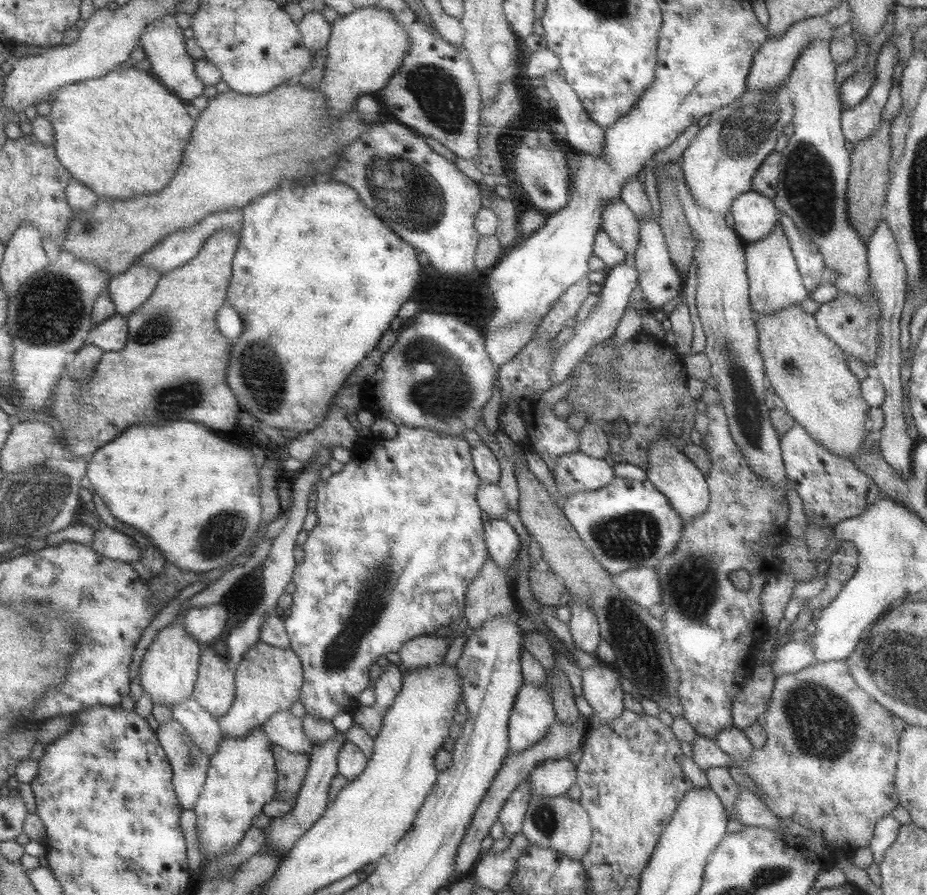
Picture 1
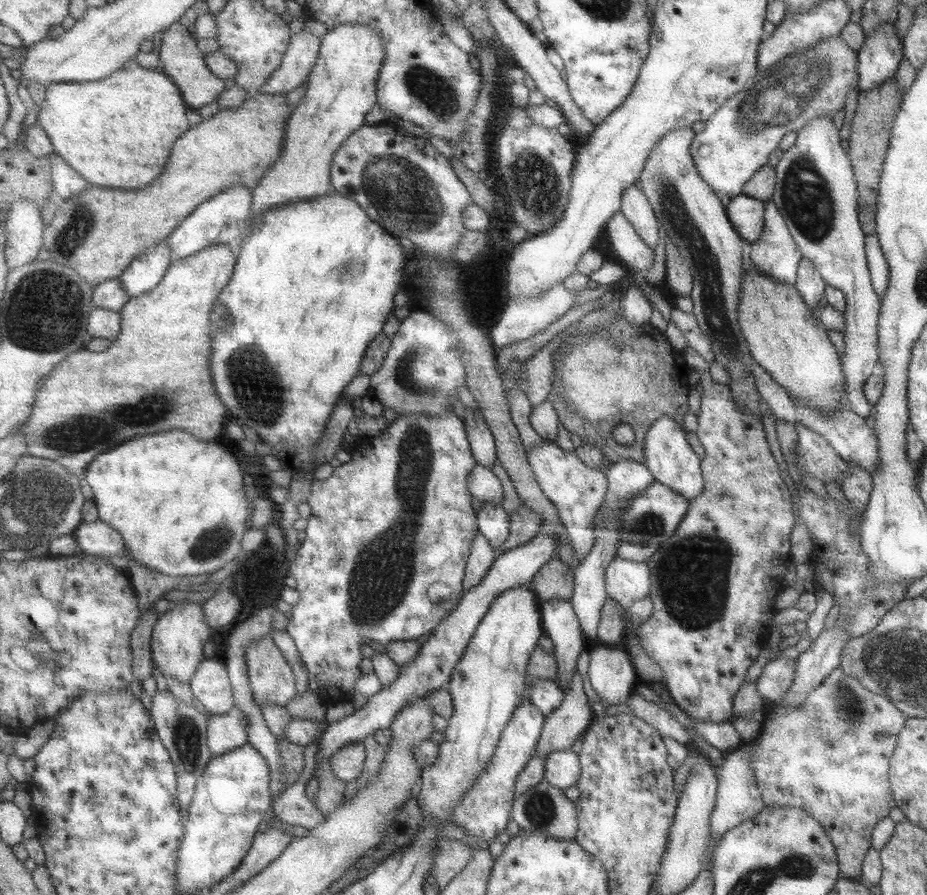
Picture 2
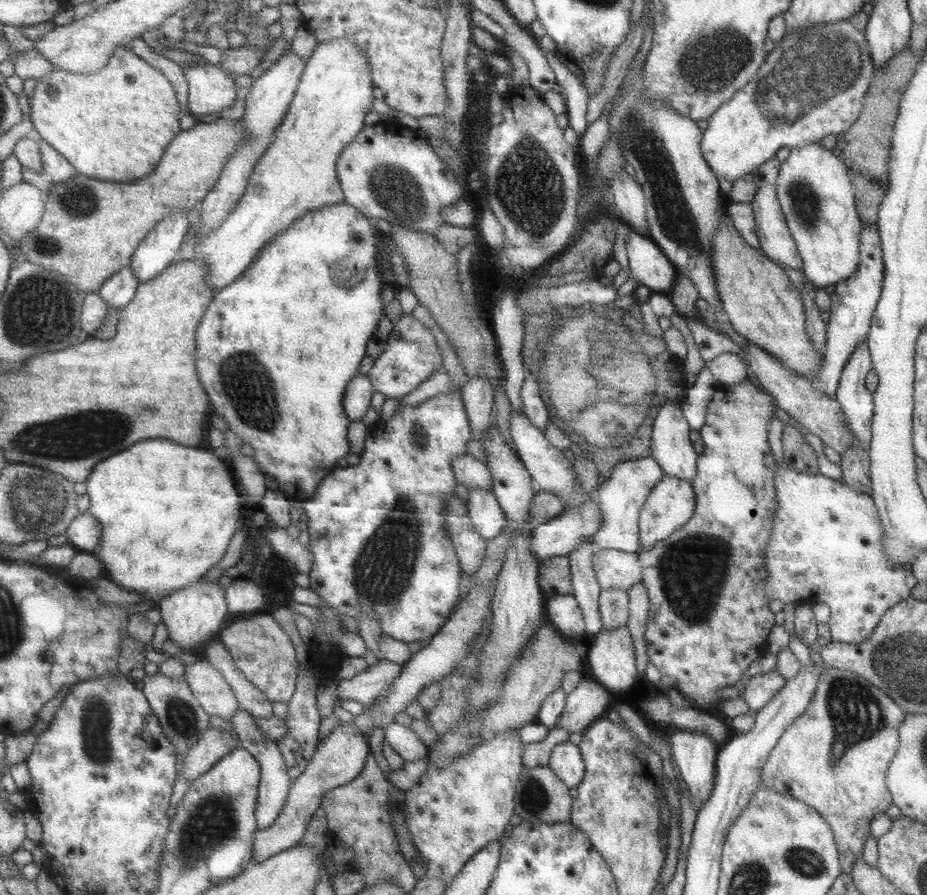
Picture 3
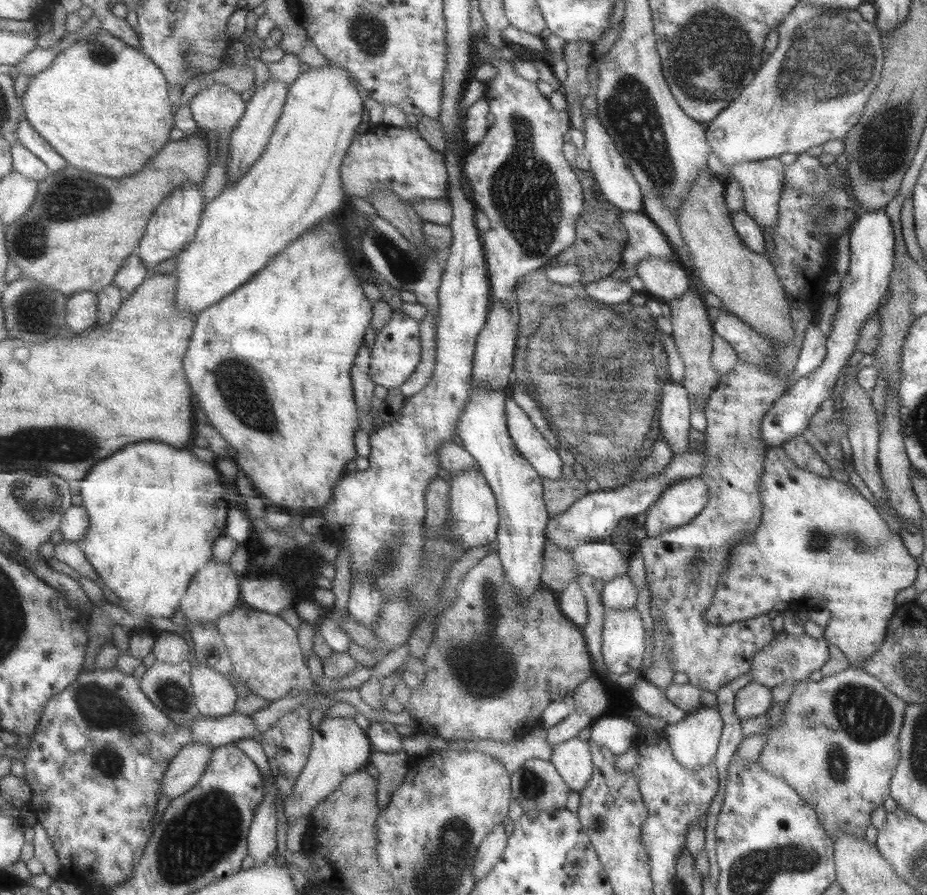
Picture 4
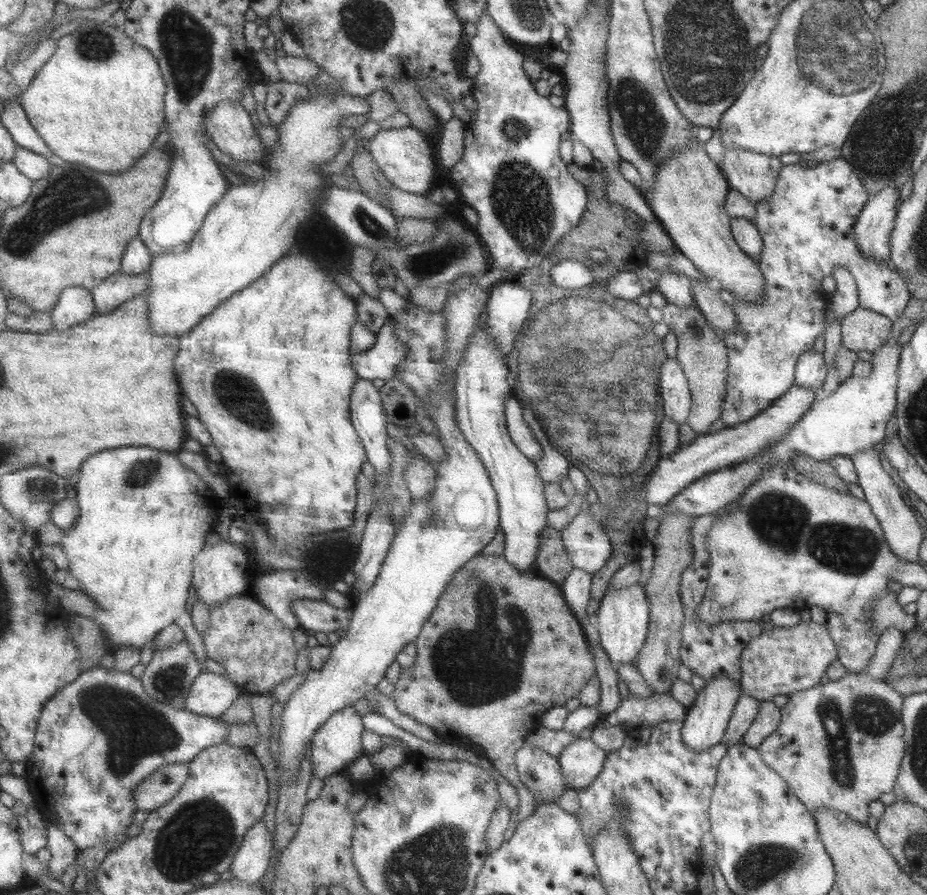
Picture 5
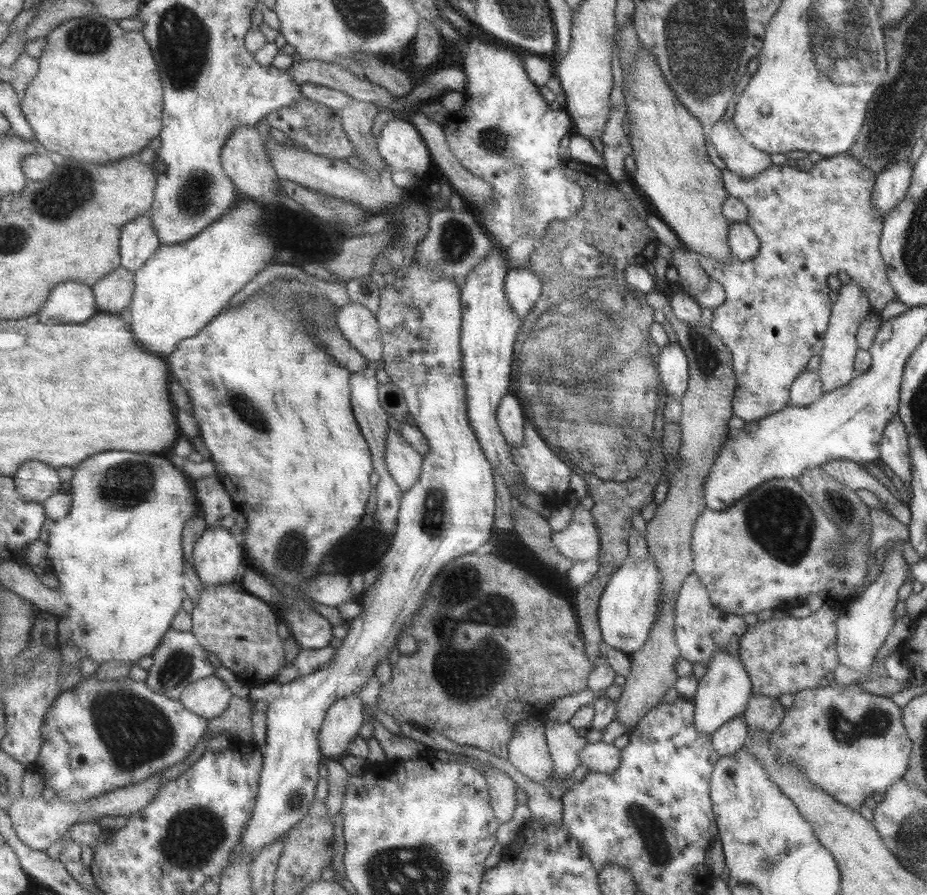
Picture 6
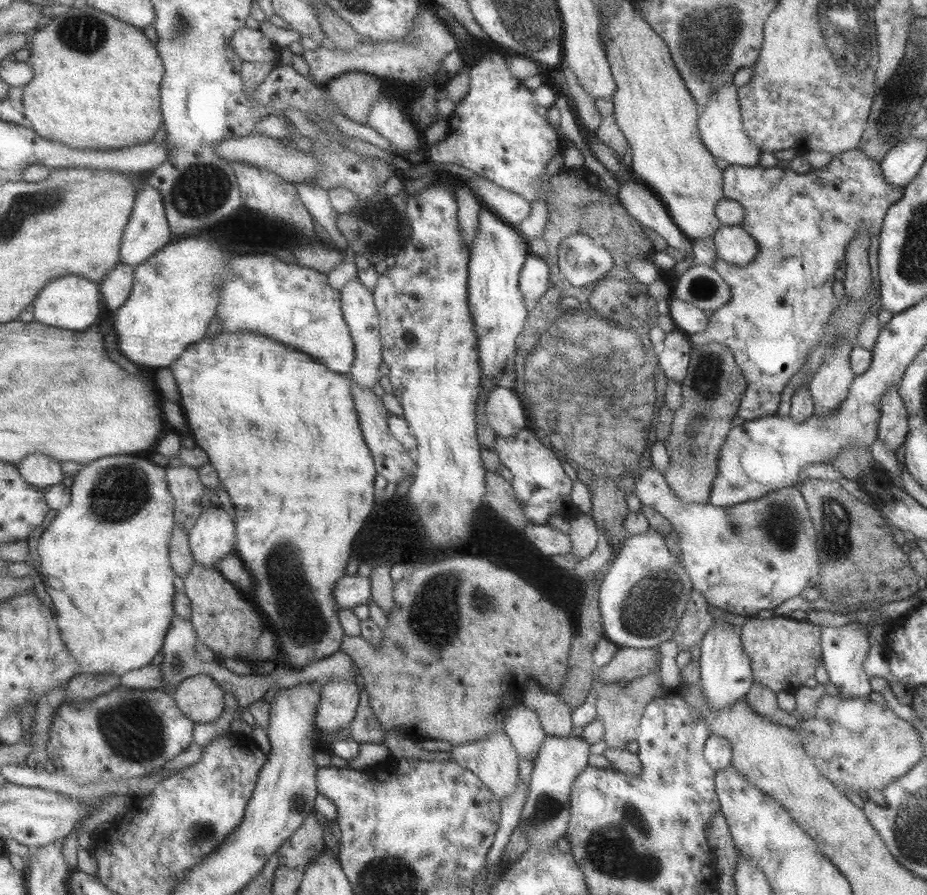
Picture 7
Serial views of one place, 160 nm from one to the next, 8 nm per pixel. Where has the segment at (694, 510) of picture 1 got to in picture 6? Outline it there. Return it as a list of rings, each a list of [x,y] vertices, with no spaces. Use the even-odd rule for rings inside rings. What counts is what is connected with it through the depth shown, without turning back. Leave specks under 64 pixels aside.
[[[678,342],[668,344],[659,352],[658,371],[667,399],[682,401],[689,387],[689,362]]]

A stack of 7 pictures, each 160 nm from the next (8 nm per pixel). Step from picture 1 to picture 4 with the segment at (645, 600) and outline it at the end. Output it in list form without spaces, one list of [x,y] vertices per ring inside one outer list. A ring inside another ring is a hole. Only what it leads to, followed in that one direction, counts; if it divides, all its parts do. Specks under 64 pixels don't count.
[[[607,540],[585,543],[574,547],[572,560],[580,575],[591,576],[605,584],[630,571],[630,559]]]

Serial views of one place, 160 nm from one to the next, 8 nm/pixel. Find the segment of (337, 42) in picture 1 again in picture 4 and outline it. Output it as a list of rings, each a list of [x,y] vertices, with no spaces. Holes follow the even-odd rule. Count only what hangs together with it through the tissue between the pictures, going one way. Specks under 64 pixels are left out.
[[[329,63],[326,67],[318,67],[318,70],[311,68],[309,72],[302,72],[298,81],[291,86],[289,102],[286,104],[285,113],[263,157],[250,169],[250,172],[248,172],[240,182],[227,185],[222,194],[207,206],[201,229],[197,232],[197,237],[185,251],[179,254],[179,269],[176,274],[180,279],[177,294],[179,296],[177,304],[179,309],[196,313],[198,316],[203,310],[217,305],[218,302],[229,297],[230,293],[236,293],[237,290],[241,289],[247,282],[252,281],[253,277],[260,274],[274,260],[277,254],[283,253],[294,241],[297,241],[302,236],[302,233],[310,231],[312,226],[317,225],[322,218],[334,214],[336,210],[340,210],[340,208],[344,206],[346,196],[344,196],[345,188],[342,188],[343,182],[340,182],[340,164],[342,164],[344,154],[349,150],[350,142],[352,142],[352,138],[354,138],[354,134],[356,134],[356,128],[358,128],[360,122],[362,122],[362,112],[364,112],[364,104],[362,104],[362,98],[360,98],[358,90],[356,90],[356,80],[350,76],[350,72],[346,70],[346,68]]]

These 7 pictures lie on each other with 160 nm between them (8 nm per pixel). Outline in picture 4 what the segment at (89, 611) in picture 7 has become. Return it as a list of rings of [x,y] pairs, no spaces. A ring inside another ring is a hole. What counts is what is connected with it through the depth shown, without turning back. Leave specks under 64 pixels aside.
[[[138,442],[102,460],[82,481],[84,505],[92,517],[90,532],[82,542],[84,552],[106,587],[123,601],[122,606],[138,620],[144,620],[139,629],[155,630],[150,624],[152,618],[170,619],[182,612],[182,599],[189,593],[193,579],[214,561],[214,546],[227,534],[232,510],[225,479],[216,462],[206,462],[188,448]]]

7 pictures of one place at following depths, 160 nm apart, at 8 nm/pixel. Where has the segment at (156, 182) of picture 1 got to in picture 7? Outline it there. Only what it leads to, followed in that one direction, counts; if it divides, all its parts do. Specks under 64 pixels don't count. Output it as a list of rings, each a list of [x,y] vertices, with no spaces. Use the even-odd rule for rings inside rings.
[[[90,4],[81,8],[74,8],[67,13],[55,16],[44,28],[36,31],[30,46],[33,50],[32,66],[36,72],[34,82],[24,88],[25,99],[22,104],[24,113],[31,119],[35,130],[44,139],[75,148],[76,150],[118,150],[118,148],[130,148],[131,146],[150,143],[156,138],[156,134],[165,125],[165,114],[163,113],[163,83],[166,80],[167,67],[165,59],[162,58],[161,50],[154,44],[144,29],[138,28],[129,22],[116,18],[106,11],[100,10]]]

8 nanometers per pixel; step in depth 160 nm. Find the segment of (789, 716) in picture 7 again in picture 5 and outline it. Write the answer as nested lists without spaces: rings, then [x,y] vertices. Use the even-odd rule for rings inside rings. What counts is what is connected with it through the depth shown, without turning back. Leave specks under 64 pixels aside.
[[[761,701],[759,713],[754,722],[744,734],[742,743],[758,748],[762,741],[778,728],[781,717],[781,708],[774,701]]]

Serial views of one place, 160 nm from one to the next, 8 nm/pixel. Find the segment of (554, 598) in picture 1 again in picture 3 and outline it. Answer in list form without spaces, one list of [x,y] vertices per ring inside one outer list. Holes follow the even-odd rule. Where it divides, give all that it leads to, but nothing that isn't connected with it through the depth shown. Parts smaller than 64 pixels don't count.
[[[561,555],[540,561],[538,585],[540,585],[542,593],[549,597],[573,595],[568,556]]]

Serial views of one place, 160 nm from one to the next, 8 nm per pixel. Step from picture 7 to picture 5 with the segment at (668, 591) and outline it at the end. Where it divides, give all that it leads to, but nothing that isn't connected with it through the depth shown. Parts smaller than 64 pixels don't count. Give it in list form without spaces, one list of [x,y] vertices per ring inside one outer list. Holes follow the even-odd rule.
[[[634,584],[626,589],[611,589],[598,610],[599,642],[615,668],[635,664],[649,633],[650,604],[645,587]]]

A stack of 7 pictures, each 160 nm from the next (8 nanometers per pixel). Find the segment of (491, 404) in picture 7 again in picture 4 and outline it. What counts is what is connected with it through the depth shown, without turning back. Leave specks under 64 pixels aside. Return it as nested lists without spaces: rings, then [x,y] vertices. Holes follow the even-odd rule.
[[[510,396],[505,411],[510,436],[522,456],[543,479],[560,479],[564,462],[559,452],[542,436],[524,409]]]

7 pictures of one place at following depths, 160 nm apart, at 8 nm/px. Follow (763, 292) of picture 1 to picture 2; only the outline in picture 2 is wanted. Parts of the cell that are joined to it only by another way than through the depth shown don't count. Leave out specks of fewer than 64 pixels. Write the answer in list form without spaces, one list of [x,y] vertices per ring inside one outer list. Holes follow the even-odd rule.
[[[772,199],[764,202],[764,222],[765,225],[760,238],[750,245],[752,264],[755,264],[757,270],[765,274],[768,278],[795,286],[797,270],[803,254],[793,239],[790,229],[785,223],[785,218],[782,217]]]

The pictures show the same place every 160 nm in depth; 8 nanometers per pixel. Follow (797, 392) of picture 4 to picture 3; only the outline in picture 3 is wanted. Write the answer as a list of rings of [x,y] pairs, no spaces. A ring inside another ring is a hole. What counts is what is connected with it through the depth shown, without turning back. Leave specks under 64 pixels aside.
[[[864,224],[860,239],[860,262],[854,276],[834,285],[831,294],[831,314],[827,323],[827,351],[823,354],[823,365],[814,376],[815,385],[828,396],[834,396],[837,391],[841,372],[846,366],[852,351],[862,342],[867,342],[868,331],[872,317],[881,297],[885,266],[881,240],[876,224]]]

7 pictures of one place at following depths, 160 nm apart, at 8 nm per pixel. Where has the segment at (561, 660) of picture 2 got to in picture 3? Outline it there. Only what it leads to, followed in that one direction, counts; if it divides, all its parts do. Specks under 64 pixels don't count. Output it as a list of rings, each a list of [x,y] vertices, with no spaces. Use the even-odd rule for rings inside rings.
[[[556,595],[546,602],[545,619],[566,638],[586,640],[582,610],[574,595]]]

